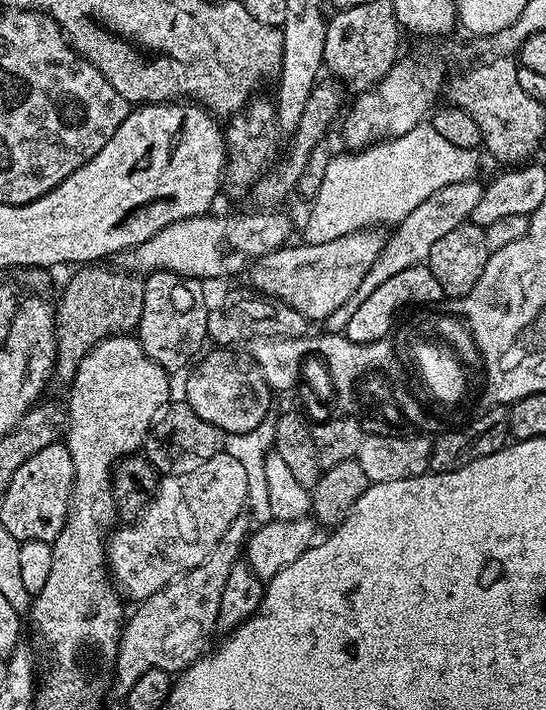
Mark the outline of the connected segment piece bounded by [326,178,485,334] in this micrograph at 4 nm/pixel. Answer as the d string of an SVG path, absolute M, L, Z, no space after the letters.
M473 178L466 182L454 182L450 186L442 186L442 190L430 194L430 198L426 198L426 202L422 202L415 210L410 210L410 214L406 214L406 218L402 218L399 224L391 229L392 236L390 232L382 246L382 254L378 254L378 258L374 258L374 266L370 266L370 270L366 270L366 278L362 278L362 286L358 286L358 290L354 290L352 297L346 302L342 302L342 306L338 306L338 310L334 310L328 316L326 327L328 327L329 333L343 333L350 318L354 318L354 310L358 310L358 306L362 306L362 302L366 302L366 298L370 298L370 294L374 294L374 290L378 290L378 286L382 286L382 282L394 278L394 274L399 274L402 270L410 270L410 266L425 263L430 249L444 235L450 234L450 230L454 230L454 226L469 223L474 206L478 206L484 193L485 185L478 181L479 179Z

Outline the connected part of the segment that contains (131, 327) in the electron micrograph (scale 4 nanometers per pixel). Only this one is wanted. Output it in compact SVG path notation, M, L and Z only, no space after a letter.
M100 262L80 266L68 280L64 297L56 308L55 379L71 382L84 355L108 336L132 334L139 329L142 318L144 280L127 270L103 268Z

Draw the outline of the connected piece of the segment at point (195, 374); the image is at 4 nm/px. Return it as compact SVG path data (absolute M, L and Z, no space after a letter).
M212 351L216 352L210 353L208 357L205 355L187 373L189 376L184 384L183 399L196 411L198 418L206 418L206 422L218 426L225 434L246 434L254 431L267 418L268 407L274 399L272 389L255 367L247 368L246 365L223 356L220 353L223 351Z

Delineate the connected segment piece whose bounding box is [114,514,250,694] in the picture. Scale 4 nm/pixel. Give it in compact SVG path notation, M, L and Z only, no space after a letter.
M242 514L234 518L226 534L218 538L214 550L210 550L202 563L174 582L162 586L158 594L150 594L150 598L139 601L133 612L131 609L120 634L114 665L114 684L120 687L121 693L127 694L130 686L134 686L146 670L179 674L209 651L208 639L218 628L218 606L222 602L226 577L241 559L249 535L249 517Z

